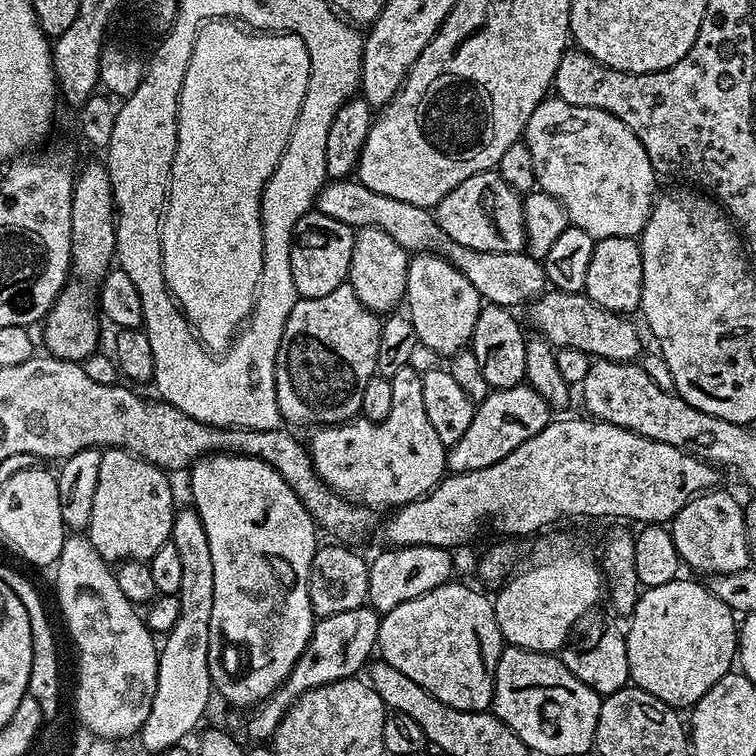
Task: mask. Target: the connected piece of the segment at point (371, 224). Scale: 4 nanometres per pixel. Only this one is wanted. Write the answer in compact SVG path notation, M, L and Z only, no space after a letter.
M356 178L329 179L316 195L314 208L315 211L326 214L326 218L338 218L338 222L346 222L346 226L354 230L362 228L384 230L410 254L435 251L445 255L456 269L470 279L470 284L478 290L481 299L487 303L514 308L516 304L523 305L536 299L545 291L548 284L543 263L527 252L482 251L460 246L437 226L435 215L429 209L378 194Z

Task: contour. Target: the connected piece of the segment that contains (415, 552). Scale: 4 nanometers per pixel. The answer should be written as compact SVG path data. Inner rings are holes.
M406 546L405 548L389 547L384 551L388 552L380 552L376 557L371 557L368 569L367 603L380 614L394 610L394 606L402 606L402 602L410 598L418 598L453 579L453 553L447 548Z

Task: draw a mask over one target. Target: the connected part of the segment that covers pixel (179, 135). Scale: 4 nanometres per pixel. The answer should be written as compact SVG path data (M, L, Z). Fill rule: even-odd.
M217 18L201 23L196 33L196 41L190 54L190 66L186 66L186 74L182 78L180 101L176 107L176 149L172 163L172 175L168 178L168 194L162 209L160 222L160 249L162 250L162 266L166 286L171 292L184 317L192 325L196 339L213 354L223 354L232 347L241 328L256 307L256 292L260 288L260 275L264 265L264 239L262 238L262 222L260 221L260 199L264 193L266 182L274 174L286 146L290 142L290 134L294 130L294 122L302 110L302 102L306 98L306 86L310 82L310 54L306 50L306 42L292 32L261 34L249 30L239 23L227 18Z

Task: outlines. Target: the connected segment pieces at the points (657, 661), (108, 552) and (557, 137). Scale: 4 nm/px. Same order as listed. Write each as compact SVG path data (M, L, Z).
M677 578L666 582L666 586L643 589L637 598L637 605L630 617L632 625L626 628L628 642L628 675L637 688L662 698L677 710L691 709L702 694L714 686L727 672L733 671L738 656L738 620L726 606L726 602L714 598L703 583Z
M105 448L102 451L102 466L98 469L98 490L94 490L94 510L90 510L90 522L86 535L94 550L109 562L126 560L151 560L163 544L172 539L172 523L178 508L172 498L173 481L163 468L155 468L141 456L121 448Z
M550 96L541 101L534 112L526 122L522 135L523 141L530 150L530 158L533 159L534 172L536 176L537 187L554 198L558 198L564 209L568 212L569 223L578 229L586 231L586 234L594 240L605 240L608 237L637 237L644 228L645 223L652 212L652 205L655 204L656 180L658 176L653 164L650 162L649 154L642 142L638 141L637 136L621 119L614 117L608 111L598 110L596 107L571 106L560 97Z

